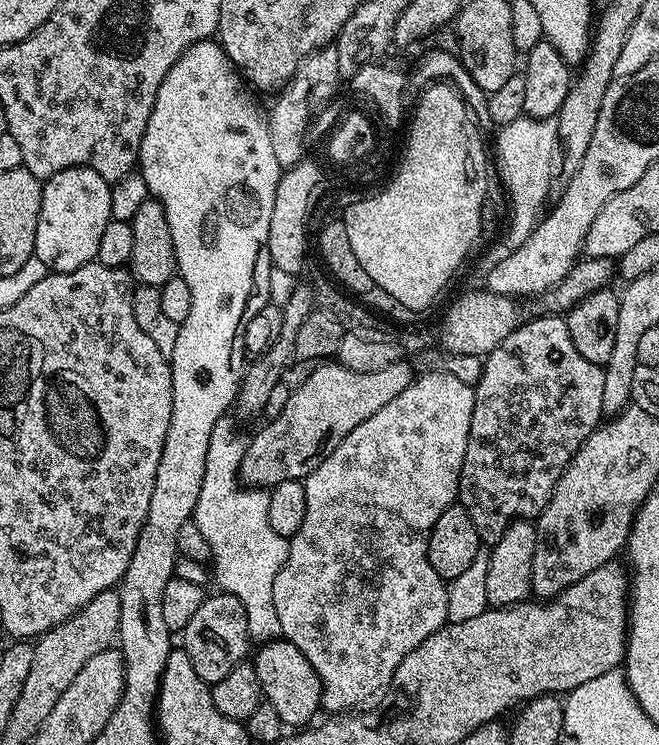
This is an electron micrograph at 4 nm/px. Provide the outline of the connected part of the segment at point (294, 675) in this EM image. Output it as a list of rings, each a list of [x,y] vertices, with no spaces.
[[[283,638],[265,640],[257,648],[260,649],[256,652],[254,663],[263,699],[278,710],[278,718],[282,718],[289,729],[311,725],[317,719],[316,711],[321,711],[324,687],[314,666],[310,666],[310,661],[306,659],[306,654],[302,654],[294,642]]]

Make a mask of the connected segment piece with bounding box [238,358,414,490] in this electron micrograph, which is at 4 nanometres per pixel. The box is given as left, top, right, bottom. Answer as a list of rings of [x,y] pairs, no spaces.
[[[404,358],[370,372],[350,370],[339,362],[320,362],[313,368],[316,369],[300,385],[291,389],[285,409],[277,417],[269,419],[253,440],[247,441],[238,473],[245,485],[271,490],[276,484],[287,480],[303,482],[310,473],[318,470],[321,462],[338,446],[338,442],[342,442],[342,438],[346,438],[346,434],[350,434],[350,430],[354,430],[354,426],[362,426],[370,414],[378,414],[378,410],[382,410],[386,402],[398,398],[398,394],[402,394],[414,378],[413,365]]]

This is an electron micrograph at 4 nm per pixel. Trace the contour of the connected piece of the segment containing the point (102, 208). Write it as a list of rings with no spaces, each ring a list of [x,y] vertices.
[[[89,168],[58,170],[43,181],[42,210],[38,210],[38,234],[34,234],[34,255],[46,262],[49,272],[69,272],[93,263],[98,254],[102,230],[112,221],[110,184]]]

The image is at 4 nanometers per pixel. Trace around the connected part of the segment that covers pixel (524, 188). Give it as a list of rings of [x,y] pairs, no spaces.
[[[522,115],[514,122],[503,125],[497,132],[500,133],[496,136],[494,168],[495,171],[496,168],[500,171],[500,180],[508,191],[509,202],[512,203],[512,221],[509,222],[508,233],[504,236],[505,249],[511,250],[522,246],[522,242],[530,238],[530,234],[545,215],[552,179],[556,172],[558,176],[562,168],[562,153],[555,119],[535,120],[532,116]]]

